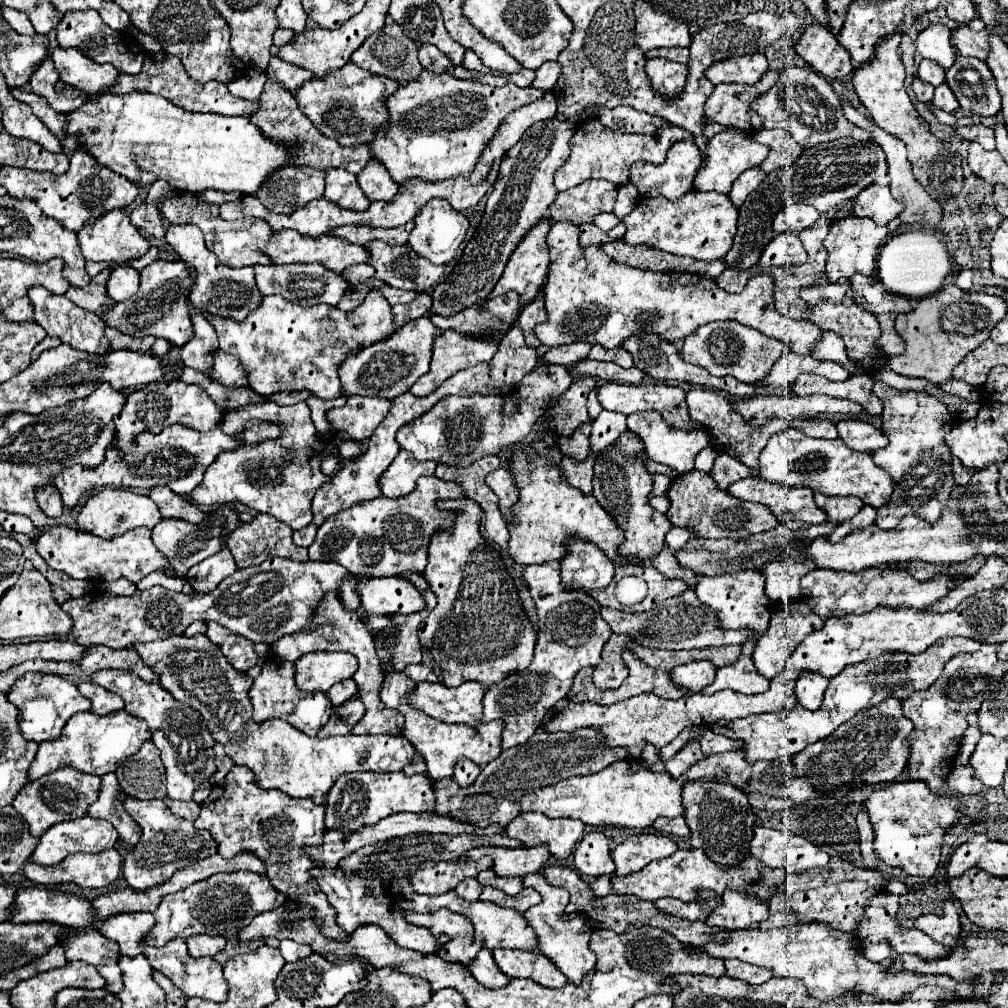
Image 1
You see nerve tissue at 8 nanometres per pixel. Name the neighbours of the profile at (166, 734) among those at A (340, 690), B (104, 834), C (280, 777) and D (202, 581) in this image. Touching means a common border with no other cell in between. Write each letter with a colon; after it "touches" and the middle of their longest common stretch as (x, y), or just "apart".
A: apart
B: apart
C: touches (192, 706)
D: apart

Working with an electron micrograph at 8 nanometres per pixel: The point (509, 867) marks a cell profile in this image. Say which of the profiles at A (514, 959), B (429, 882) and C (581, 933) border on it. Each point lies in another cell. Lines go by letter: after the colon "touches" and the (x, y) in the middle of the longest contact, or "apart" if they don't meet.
A: apart
B: touches (479, 860)
C: touches (530, 872)

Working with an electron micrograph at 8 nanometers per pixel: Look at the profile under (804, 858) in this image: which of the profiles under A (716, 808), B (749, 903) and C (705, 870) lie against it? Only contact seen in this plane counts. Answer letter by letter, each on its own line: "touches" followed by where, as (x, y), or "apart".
A: touches (751, 840)
B: apart
C: touches (768, 865)

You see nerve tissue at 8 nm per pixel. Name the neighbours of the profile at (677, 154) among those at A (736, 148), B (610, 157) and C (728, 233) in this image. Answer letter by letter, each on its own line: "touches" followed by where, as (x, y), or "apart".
A: touches (695, 174)
B: touches (653, 162)
C: touches (666, 197)

